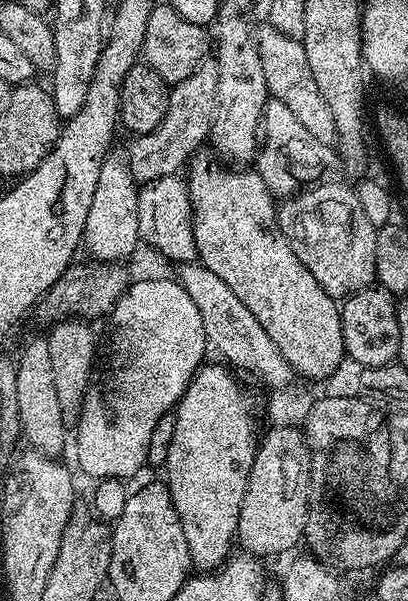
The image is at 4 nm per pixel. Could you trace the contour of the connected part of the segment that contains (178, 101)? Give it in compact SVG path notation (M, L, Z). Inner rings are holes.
M204 61L184 81L170 87L168 113L156 129L143 135L134 135L131 143L124 148L124 154L130 160L130 168L135 180L145 185L154 183L169 175L178 175L190 160L209 140L210 130L218 112L218 65L214 61Z

